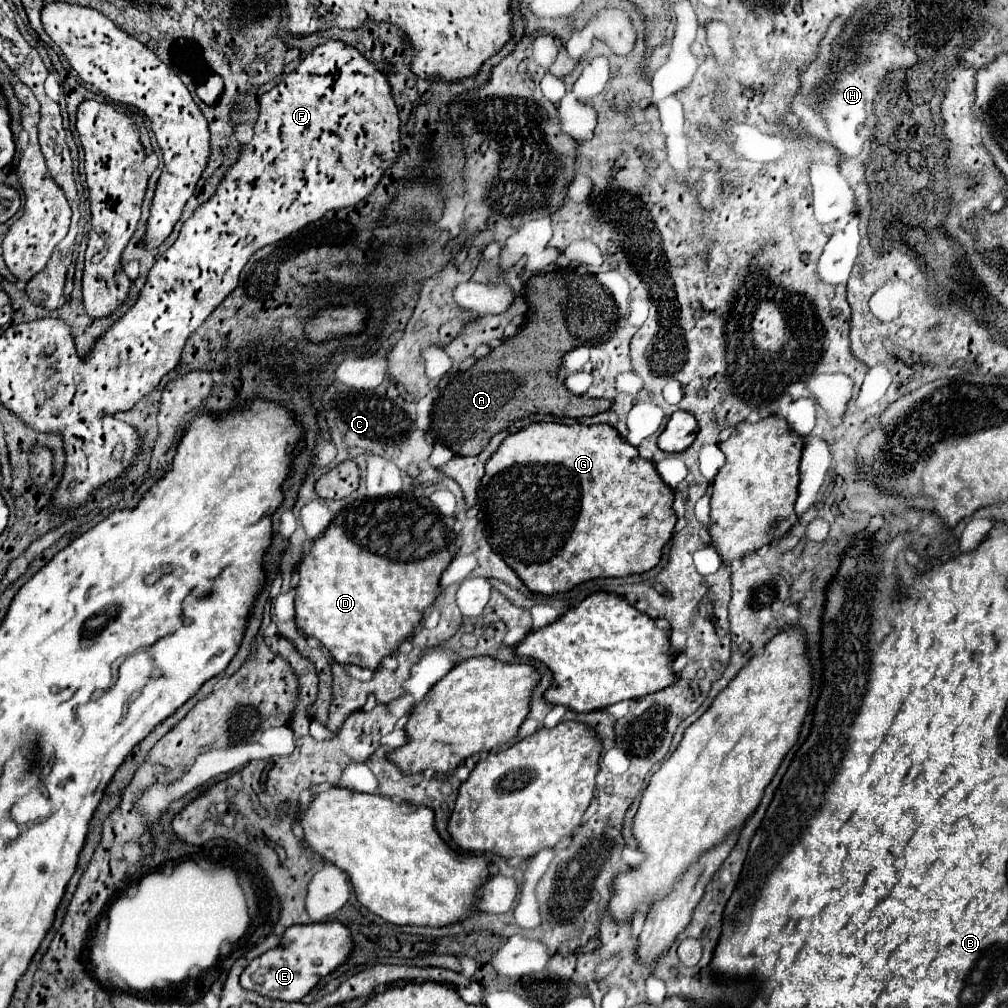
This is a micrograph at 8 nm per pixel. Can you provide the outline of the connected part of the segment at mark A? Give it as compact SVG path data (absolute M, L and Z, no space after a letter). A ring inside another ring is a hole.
M556 269L554 273L532 277L526 287L528 293L524 297L528 301L530 311L520 333L506 339L500 347L492 349L492 353L480 359L472 369L458 373L454 379L450 379L434 403L432 433L436 441L448 445L452 451L456 451L456 455L478 455L496 433L514 425L514 421L534 413L544 413L554 417L590 417L608 411L612 405L612 401L582 401L582 397L570 393L564 387L564 381L558 377L558 371L562 369L562 357L570 349L602 339L604 335L614 331L618 307L612 295L598 283L596 277L580 275L576 269L574 271Z

